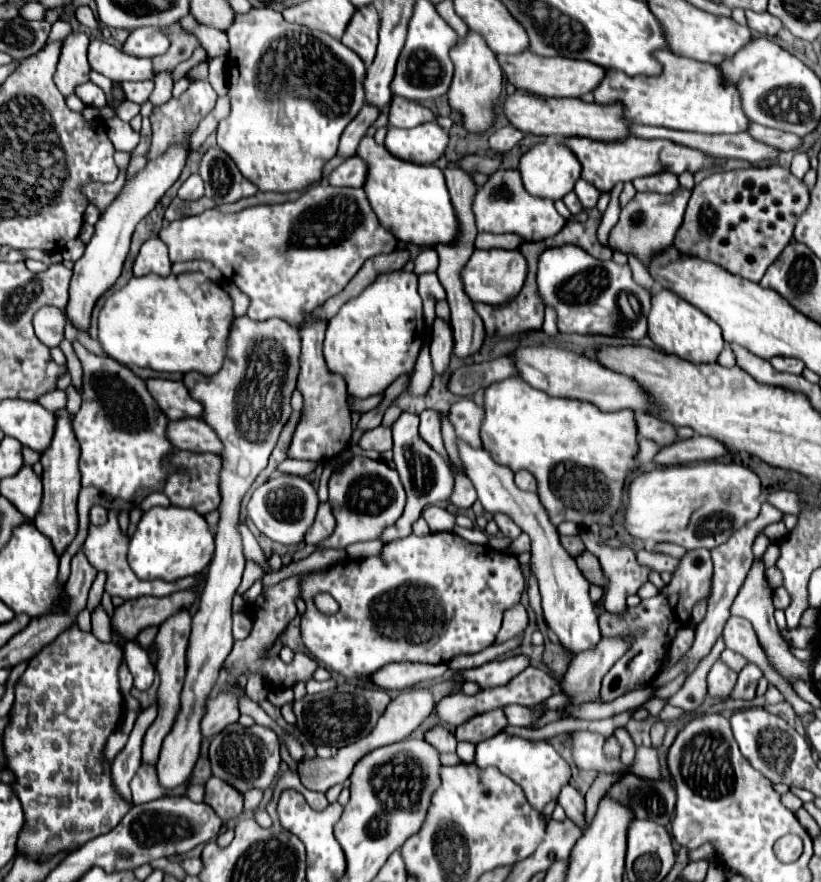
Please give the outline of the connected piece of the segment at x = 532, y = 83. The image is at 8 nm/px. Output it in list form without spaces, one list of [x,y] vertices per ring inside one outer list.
[[[530,50],[514,54],[514,56],[496,54],[496,58],[508,82],[514,88],[536,94],[536,96],[546,96],[546,98],[578,98],[586,92],[592,92],[604,78],[604,68],[586,60],[574,60],[574,58],[562,58],[562,56],[546,58]]]

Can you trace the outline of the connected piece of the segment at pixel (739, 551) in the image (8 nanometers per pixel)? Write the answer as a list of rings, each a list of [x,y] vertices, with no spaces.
[[[762,504],[762,510],[758,514],[756,520],[748,522],[746,526],[742,526],[738,532],[734,532],[734,536],[730,536],[730,540],[726,544],[720,544],[718,548],[712,550],[712,562],[714,562],[714,578],[712,578],[712,594],[710,594],[710,606],[708,606],[708,612],[706,612],[706,618],[702,620],[702,624],[696,628],[696,640],[690,648],[690,652],[686,652],[686,672],[694,672],[694,668],[698,666],[698,662],[712,650],[714,642],[718,640],[718,636],[722,634],[722,628],[726,624],[726,620],[730,618],[730,604],[734,602],[740,586],[744,584],[744,578],[754,562],[754,556],[752,556],[752,542],[756,538],[756,534],[760,530],[764,530],[768,524],[772,522],[780,522],[784,518],[784,514],[780,510],[776,510],[774,506],[770,504]]]

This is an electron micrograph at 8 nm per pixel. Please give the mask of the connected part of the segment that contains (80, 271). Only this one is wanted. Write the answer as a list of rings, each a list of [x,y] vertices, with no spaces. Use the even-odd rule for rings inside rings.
[[[186,144],[170,146],[166,154],[148,162],[148,166],[124,186],[124,190],[116,196],[116,200],[106,208],[104,216],[96,222],[96,232],[90,244],[86,246],[84,256],[74,264],[74,276],[70,282],[70,300],[66,306],[66,316],[74,328],[88,332],[94,304],[120,276],[122,264],[130,250],[130,238],[134,234],[136,224],[156,206],[156,202],[164,196],[164,192],[178,180],[186,158],[188,158]]]

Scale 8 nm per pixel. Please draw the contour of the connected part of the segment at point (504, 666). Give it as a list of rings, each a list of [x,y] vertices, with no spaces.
[[[518,654],[500,662],[498,660],[488,662],[480,668],[462,670],[462,676],[466,680],[478,682],[480,688],[494,688],[494,686],[504,686],[508,680],[512,680],[516,674],[520,674],[528,666],[530,666],[530,656]]]

